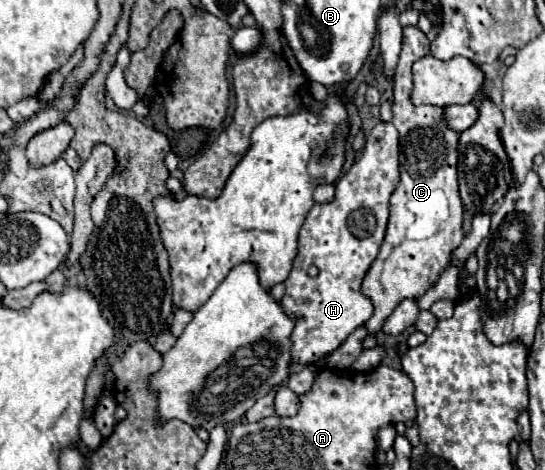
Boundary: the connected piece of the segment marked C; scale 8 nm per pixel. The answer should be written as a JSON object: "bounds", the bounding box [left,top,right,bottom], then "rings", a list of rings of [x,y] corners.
{"bounds":[361,27,463,335],"rings":[[[417,27],[403,29],[403,49],[393,75],[393,123],[399,131],[401,143],[401,181],[391,195],[391,215],[383,245],[377,259],[369,267],[361,291],[371,299],[375,311],[365,323],[373,335],[379,333],[383,321],[391,315],[395,305],[407,297],[419,299],[431,289],[441,273],[449,267],[451,249],[463,241],[463,203],[457,187],[457,139],[459,133],[445,127],[443,109],[433,105],[415,107],[409,101],[413,89],[411,65],[429,53],[429,41]]]}

